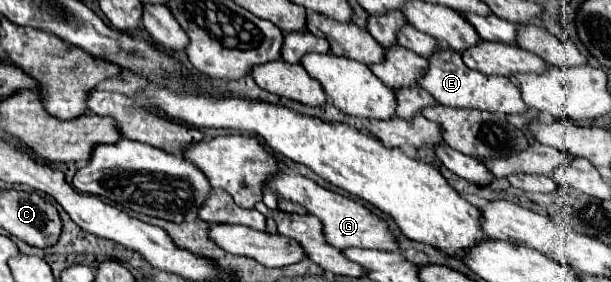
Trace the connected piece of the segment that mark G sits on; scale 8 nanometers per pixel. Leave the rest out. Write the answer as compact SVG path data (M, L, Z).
M279 169L265 185L263 185L263 203L271 209L277 209L279 201L291 201L307 209L307 213L315 215L323 223L323 235L325 241L337 249L347 247L365 247L365 249L383 249L383 251L395 251L397 243L395 237L389 233L385 223L375 217L367 207L363 207L359 201L353 201L351 197L339 195L335 191L319 187L315 181L303 177L303 175L291 175L283 169Z

